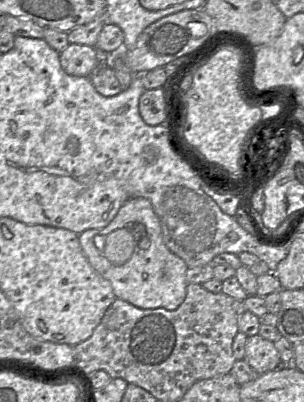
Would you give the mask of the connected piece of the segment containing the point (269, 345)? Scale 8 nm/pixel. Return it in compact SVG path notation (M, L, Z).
M259 334L248 336L244 359L258 374L277 369L282 365L274 342L264 339Z

